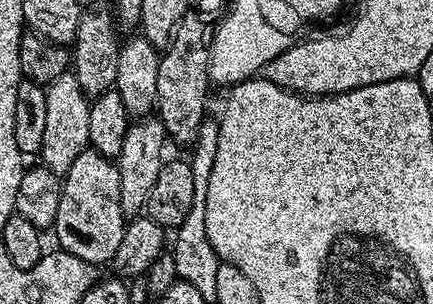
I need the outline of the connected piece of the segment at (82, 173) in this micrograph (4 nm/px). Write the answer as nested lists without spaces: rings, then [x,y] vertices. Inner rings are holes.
[[[87,149],[75,157],[71,169],[63,177],[61,196],[59,197],[59,213],[55,217],[52,230],[57,231],[60,250],[71,253],[75,257],[83,257],[83,261],[98,265],[108,264],[119,249],[119,241],[123,241],[126,215],[120,205],[119,169],[114,160],[100,155],[97,151]]]

